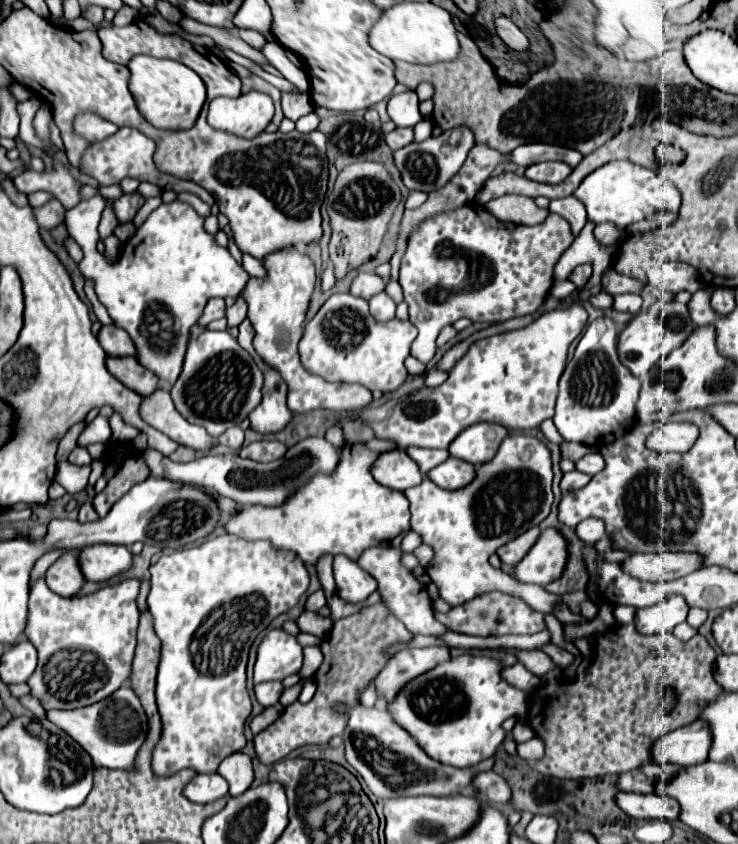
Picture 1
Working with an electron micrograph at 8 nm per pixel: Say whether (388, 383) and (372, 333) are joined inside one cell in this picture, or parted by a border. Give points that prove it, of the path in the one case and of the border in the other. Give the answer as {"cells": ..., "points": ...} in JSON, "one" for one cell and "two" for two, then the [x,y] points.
{"cells":"one","points":[[378,376]]}

